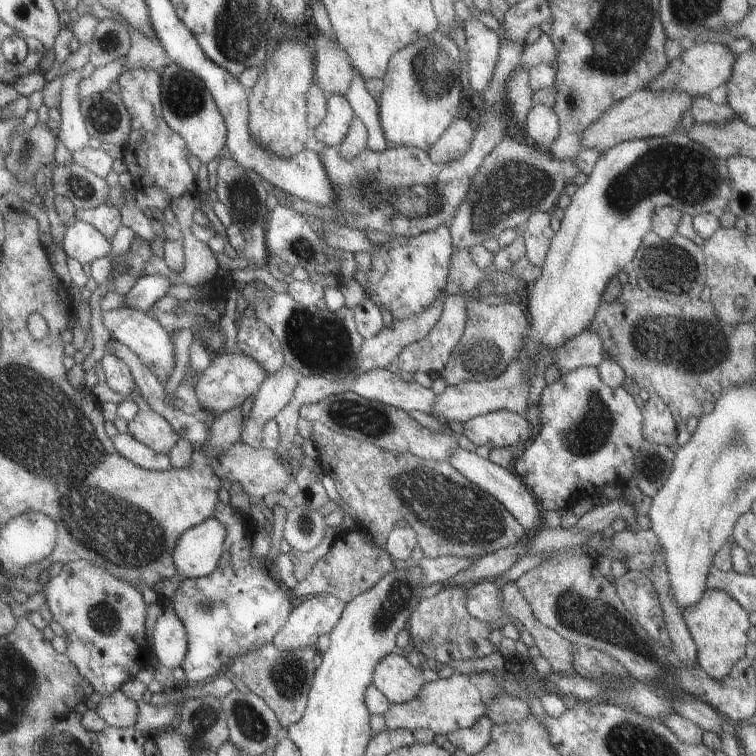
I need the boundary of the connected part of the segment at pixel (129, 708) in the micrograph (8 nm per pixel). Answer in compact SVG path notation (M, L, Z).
M122 691L103 697L97 709L113 727L135 727L139 721L140 703Z

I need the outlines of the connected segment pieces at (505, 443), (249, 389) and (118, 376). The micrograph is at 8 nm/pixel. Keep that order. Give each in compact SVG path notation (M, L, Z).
M506 409L490 411L472 418L463 424L464 436L476 446L508 448L522 444L530 436L532 428L526 413Z
M236 350L232 353L220 352L215 355L214 362L202 372L197 386L197 395L202 401L204 412L206 409L224 414L242 403L248 396L258 392L260 385L267 380L269 372L246 353Z
M106 353L102 359L109 385L120 394L130 397L139 388L131 366L118 355Z

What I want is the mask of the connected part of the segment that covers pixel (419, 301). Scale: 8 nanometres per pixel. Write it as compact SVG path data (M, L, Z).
M446 225L409 237L394 235L371 254L371 270L366 273L365 296L384 307L396 319L405 319L426 310L446 288L450 274L451 230Z

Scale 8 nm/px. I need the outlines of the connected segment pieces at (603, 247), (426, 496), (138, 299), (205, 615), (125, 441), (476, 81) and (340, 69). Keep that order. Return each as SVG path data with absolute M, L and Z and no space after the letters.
M676 131L663 137L622 141L597 158L586 182L578 187L571 197L570 205L564 209L564 218L560 229L552 237L540 276L529 286L527 292L524 306L529 317L529 327L523 355L527 359L525 376L528 379L534 376L536 358L542 350L552 353L567 340L588 330L600 301L603 300L606 285L620 270L630 266L644 235L651 231L652 217L657 210L671 206L692 217L702 213L719 215L727 210L733 197L733 188L729 184L726 162L725 158L716 156L703 144Z
M313 422L313 431L311 434L311 440L314 442L317 451L319 452L318 462L320 469L325 474L325 478L332 478L334 484L336 485L336 490L342 498L342 505L351 508L359 520L361 520L364 526L364 532L372 536L371 541L382 548L386 542L388 534L396 526L396 522L399 520L406 520L408 526L412 527L417 534L417 544L421 547L423 551L423 556L431 559L445 556L457 556L457 557L480 557L488 553L493 553L498 549L503 549L504 547L516 544L518 541L522 541L529 532L501 505L500 502L496 500L491 494L488 494L485 490L482 490L479 486L476 486L473 482L470 482L460 471L457 471L448 459L437 461L434 459L425 459L421 456L412 453L393 453L392 451L380 448L379 446L373 445L372 443L358 441L352 437L346 436L344 434L337 433L332 430L329 426L322 424L321 422Z
M148 275L127 294L128 307L150 312L150 308L172 290L174 282L162 275Z
M222 501L219 502L215 510L215 516L228 529L226 552L219 568L207 577L181 579L181 585L172 597L180 618L187 626L189 641L191 642L190 652L182 666L186 669L187 674L184 685L204 684L210 681L212 677L219 677L225 669L234 663L236 658L272 643L276 633L287 624L291 612L295 608L292 604L291 592L283 586L274 572L269 570L268 562L264 562L266 558L253 557L252 543L255 531L253 531L251 521L247 519L247 516L242 516L231 503L224 504Z
M129 432L119 433L114 439L123 456L138 466L157 471L167 471L173 467L173 460L169 454L159 453Z
M474 15L464 22L469 82L473 93L478 95L489 87L492 80L499 57L501 36Z
M318 28L312 37L317 52L314 53L317 59L316 64L314 62L314 85L318 85L326 96L344 95L355 73L347 52Z

